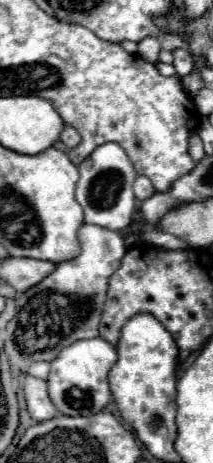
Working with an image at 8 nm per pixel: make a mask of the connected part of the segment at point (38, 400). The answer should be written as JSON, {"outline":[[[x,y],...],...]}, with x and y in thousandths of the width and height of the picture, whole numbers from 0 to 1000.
{"outline":[[[117,812],[108,842],[117,842],[117,864],[127,864],[127,886],[155,907],[202,911],[202,907],[268,898],[268,886],[221,855],[221,825],[211,821]]]}

